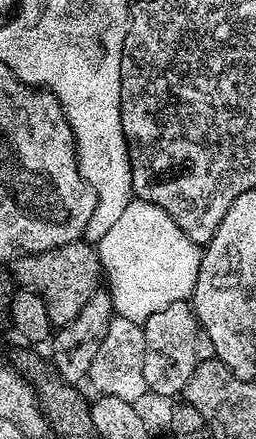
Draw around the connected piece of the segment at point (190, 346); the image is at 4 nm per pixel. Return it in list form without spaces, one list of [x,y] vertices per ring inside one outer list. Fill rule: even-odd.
[[[188,301],[171,303],[165,308],[155,312],[153,316],[143,323],[146,352],[143,354],[143,375],[146,388],[150,395],[158,394],[161,398],[169,398],[172,394],[180,395],[185,389],[187,380],[191,380],[191,372],[195,372],[199,355],[197,355],[197,334],[199,338],[199,323]]]

